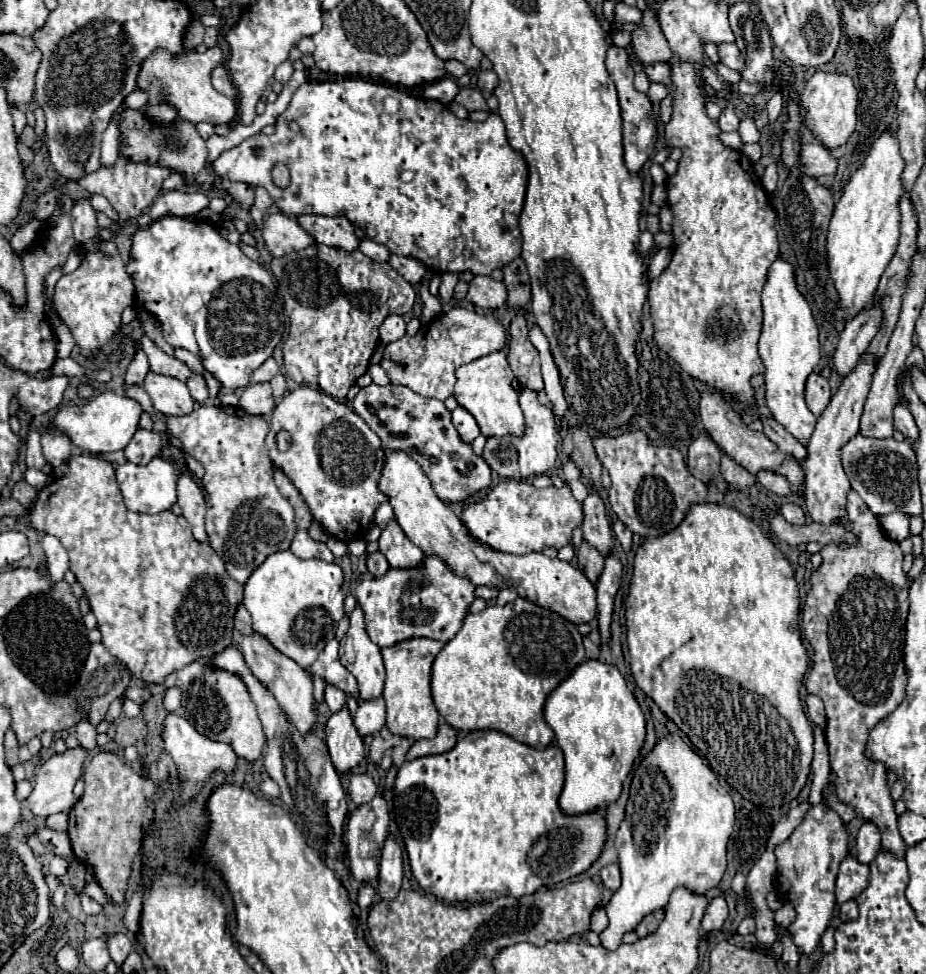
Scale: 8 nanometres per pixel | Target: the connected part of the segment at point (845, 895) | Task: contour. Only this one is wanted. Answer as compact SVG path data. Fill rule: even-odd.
M845 857L835 883L837 905L855 899L867 887L867 881L869 881L869 867L861 865L855 857Z

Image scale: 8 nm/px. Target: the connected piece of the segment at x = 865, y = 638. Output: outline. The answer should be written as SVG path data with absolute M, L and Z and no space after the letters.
M847 493L847 515L837 519L849 533L857 537L855 543L829 543L821 549L823 563L811 575L811 589L807 591L803 605L803 633L813 649L813 663L805 675L805 689L823 699L827 711L825 741L829 747L829 767L835 775L835 795L841 803L855 809L857 817L875 823L883 833L883 849L905 857L905 843L897 829L897 815L893 811L893 799L887 787L887 771L881 763L869 761L863 755L869 731L885 719L905 697L905 665L901 643L905 641L905 617L909 611L909 583L901 569L903 553L899 543L885 537L879 519L869 513L865 501L853 493Z

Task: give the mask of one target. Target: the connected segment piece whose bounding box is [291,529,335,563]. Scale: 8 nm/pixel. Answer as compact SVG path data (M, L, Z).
M299 529L295 533L295 539L291 543L291 551L301 559L321 559L327 563L333 563L333 559L335 559L325 543L311 539L307 529Z

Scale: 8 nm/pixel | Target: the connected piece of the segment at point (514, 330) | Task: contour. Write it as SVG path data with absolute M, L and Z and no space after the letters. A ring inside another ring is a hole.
M517 315L509 327L511 347L509 347L509 363L523 387L539 391L543 387L541 379L541 361L537 349L531 345L527 335L527 323L523 315Z

